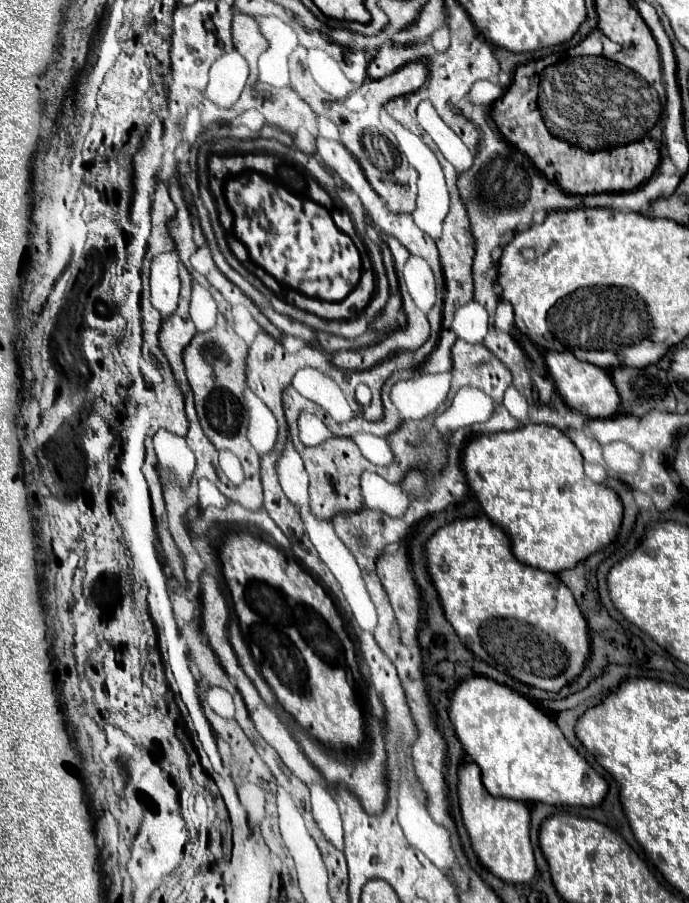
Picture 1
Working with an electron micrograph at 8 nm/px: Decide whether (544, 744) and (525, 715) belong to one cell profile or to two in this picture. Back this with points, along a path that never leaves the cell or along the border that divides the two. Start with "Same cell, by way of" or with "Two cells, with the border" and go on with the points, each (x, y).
Same cell, by way of (532, 730)

